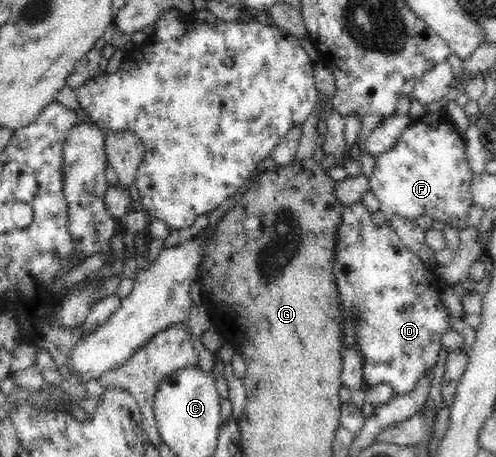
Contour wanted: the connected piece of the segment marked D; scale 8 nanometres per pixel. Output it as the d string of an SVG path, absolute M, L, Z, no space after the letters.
M361 201L344 205L337 231L333 276L347 314L342 337L344 346L354 342L362 354L368 385L389 384L397 396L407 396L435 365L441 336L450 328L448 312L433 286L435 272L405 247L394 228L374 224L371 213Z

